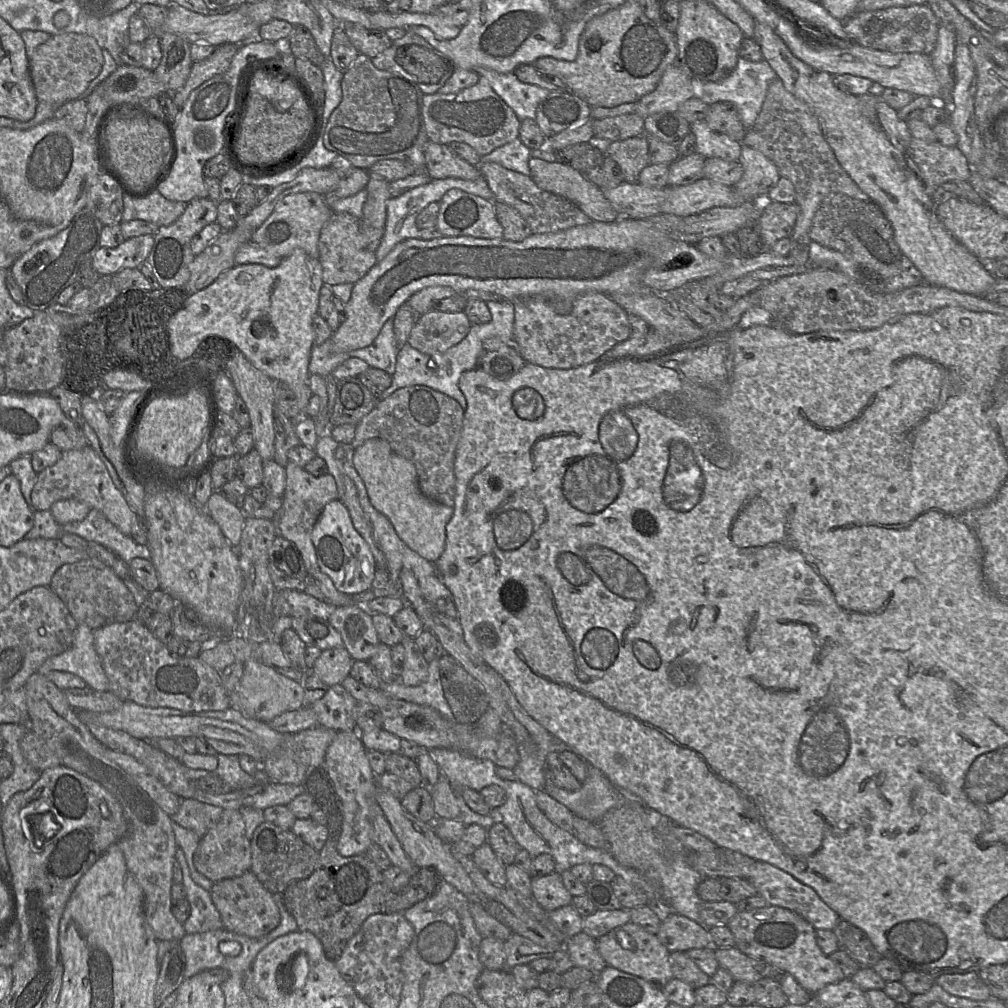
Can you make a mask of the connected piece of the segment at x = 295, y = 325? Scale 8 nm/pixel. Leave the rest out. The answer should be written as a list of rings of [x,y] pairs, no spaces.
[[[295,249],[273,268],[258,263],[235,265],[222,272],[206,288],[191,294],[184,307],[170,318],[168,332],[171,351],[178,359],[185,360],[205,337],[215,335],[227,338],[257,369],[273,381],[286,383],[294,392],[297,404],[305,415],[305,409],[313,396],[309,379],[309,363],[314,346],[313,318],[318,314],[319,294],[323,285],[319,259],[309,256],[302,249]]]

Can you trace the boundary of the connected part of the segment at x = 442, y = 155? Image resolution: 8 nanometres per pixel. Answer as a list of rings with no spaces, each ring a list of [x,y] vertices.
[[[428,141],[425,146],[426,173],[431,179],[458,178],[476,180],[481,176],[478,166],[471,165],[448,145]]]

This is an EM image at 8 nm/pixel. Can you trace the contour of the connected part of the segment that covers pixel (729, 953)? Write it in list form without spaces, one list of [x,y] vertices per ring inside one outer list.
[[[736,946],[715,948],[715,956],[719,966],[726,969],[735,981],[749,984],[764,978],[765,965],[770,965],[744,954]]]

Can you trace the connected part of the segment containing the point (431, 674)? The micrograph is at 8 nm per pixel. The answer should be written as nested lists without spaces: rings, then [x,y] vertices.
[[[438,660],[428,663],[428,677],[422,684],[405,686],[399,679],[396,679],[392,683],[382,684],[381,689],[391,698],[430,706],[440,712],[446,719],[454,720],[441,686]]]

